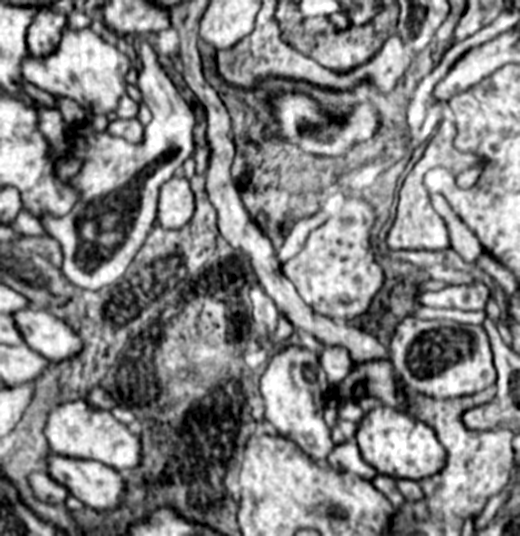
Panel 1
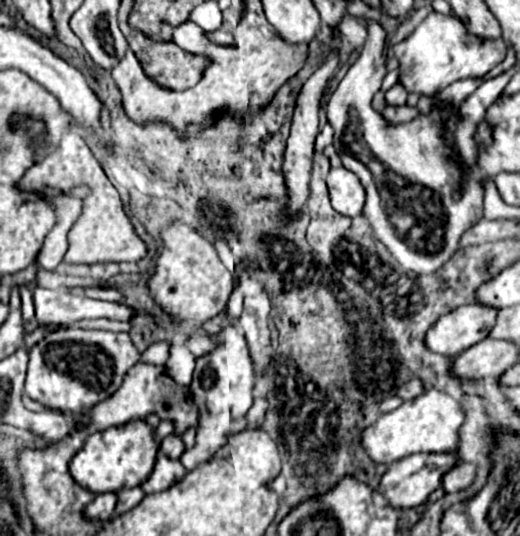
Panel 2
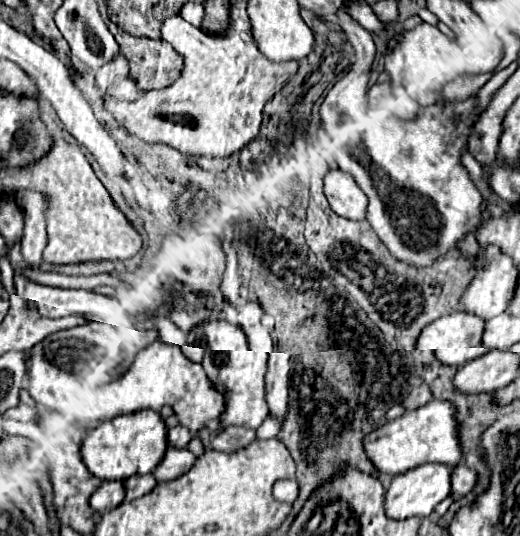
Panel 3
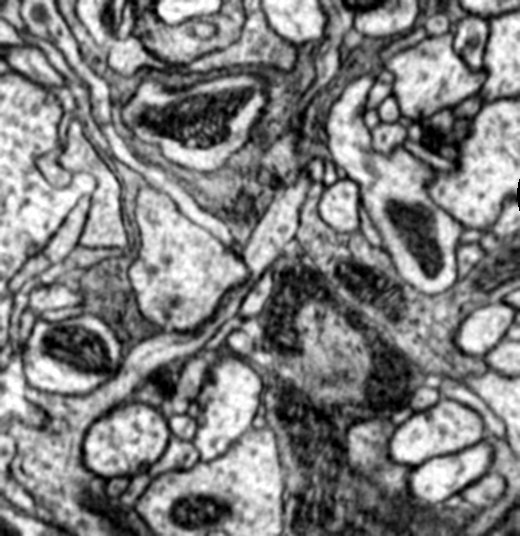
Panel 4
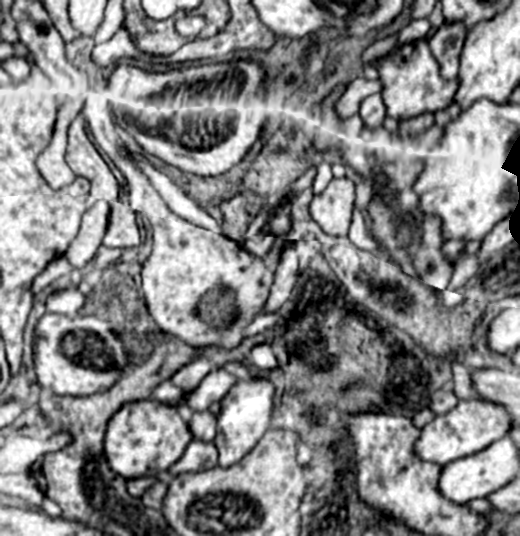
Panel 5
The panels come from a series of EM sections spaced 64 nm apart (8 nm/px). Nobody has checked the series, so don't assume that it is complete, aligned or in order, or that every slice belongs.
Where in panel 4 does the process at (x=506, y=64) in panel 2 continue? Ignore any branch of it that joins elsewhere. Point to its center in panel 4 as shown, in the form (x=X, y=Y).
(x=465, y=110)

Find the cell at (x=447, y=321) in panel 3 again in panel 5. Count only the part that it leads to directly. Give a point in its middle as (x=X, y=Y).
(x=513, y=327)

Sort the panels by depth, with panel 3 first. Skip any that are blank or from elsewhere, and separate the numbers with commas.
3, 2, 1, 4, 5

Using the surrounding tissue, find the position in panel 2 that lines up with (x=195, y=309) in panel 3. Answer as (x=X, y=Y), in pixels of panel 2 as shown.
(x=200, y=325)

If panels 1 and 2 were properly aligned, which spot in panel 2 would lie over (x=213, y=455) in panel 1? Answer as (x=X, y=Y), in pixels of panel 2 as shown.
(x=305, y=445)

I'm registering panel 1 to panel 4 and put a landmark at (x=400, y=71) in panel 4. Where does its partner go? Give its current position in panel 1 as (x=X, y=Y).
(x=119, y=71)

